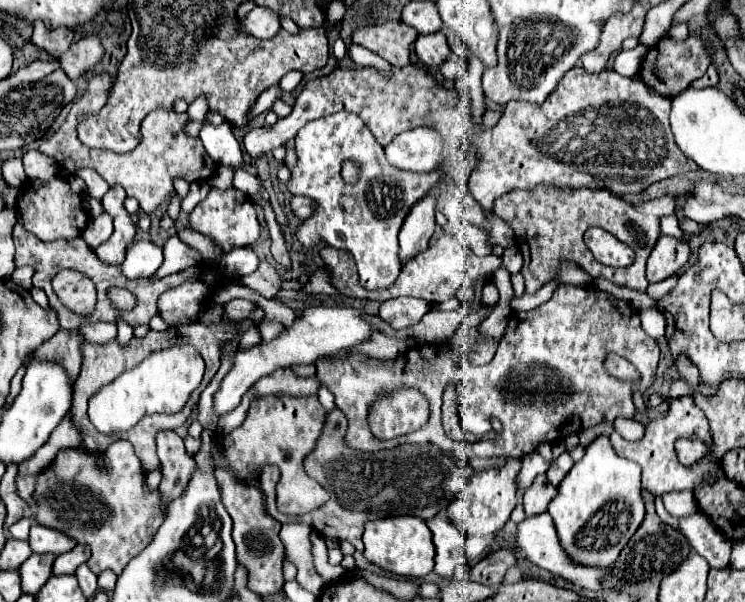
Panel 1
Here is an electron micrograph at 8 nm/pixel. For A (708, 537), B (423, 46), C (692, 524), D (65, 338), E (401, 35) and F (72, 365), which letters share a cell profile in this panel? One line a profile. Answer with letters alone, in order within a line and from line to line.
A C
B
D F
E

